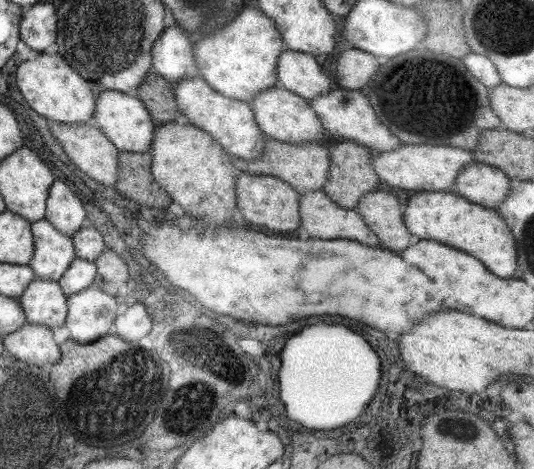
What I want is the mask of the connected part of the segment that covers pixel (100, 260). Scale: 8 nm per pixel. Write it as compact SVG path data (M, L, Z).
M103 248L93 261L96 265L96 274L92 283L112 295L121 293L121 287L129 277L125 263L115 253L109 248Z

